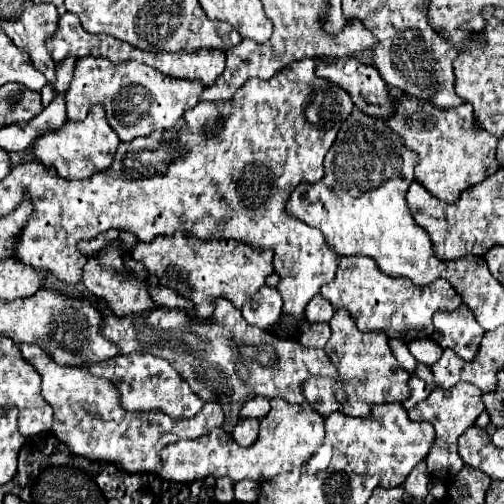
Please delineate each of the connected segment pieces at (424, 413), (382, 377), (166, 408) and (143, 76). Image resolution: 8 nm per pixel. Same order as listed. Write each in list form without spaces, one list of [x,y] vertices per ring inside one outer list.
[[[457,383],[451,389],[433,389],[423,403],[417,403],[413,409],[409,409],[409,417],[413,421],[429,421],[435,427],[435,445],[431,447],[425,461],[431,477],[449,483],[459,473],[459,469],[463,469],[465,463],[457,453],[457,439],[475,423],[475,419],[483,413],[483,409],[485,405],[481,401],[481,391],[469,383]]]
[[[337,309],[333,319],[329,321],[329,326],[331,336],[325,351],[331,361],[337,365],[340,376],[336,379],[313,377],[313,379],[307,379],[303,385],[305,399],[311,403],[311,407],[315,407],[315,411],[319,415],[327,417],[329,413],[341,409],[335,399],[335,393],[339,390],[347,393],[347,403],[343,405],[341,413],[351,415],[351,417],[369,415],[373,403],[385,403],[385,401],[403,403],[409,397],[409,387],[407,387],[407,379],[411,377],[409,371],[399,367],[397,359],[393,357],[393,353],[387,345],[373,341],[373,339],[387,339],[387,335],[383,335],[383,331],[369,331],[369,333],[359,331],[347,309]]]
[[[151,353],[117,355],[101,363],[87,363],[85,367],[91,375],[107,377],[119,389],[121,407],[129,413],[161,411],[173,419],[181,419],[181,417],[195,417],[203,409],[203,401],[189,389],[187,381],[179,377],[179,373],[169,365],[169,361],[159,359]]]
[[[81,57],[75,64],[74,74],[67,91],[67,117],[83,121],[87,111],[101,103],[107,111],[109,125],[115,129],[121,141],[131,141],[139,135],[149,135],[153,131],[171,131],[173,127],[183,127],[183,113],[199,103],[199,95],[207,87],[199,81],[171,79],[161,71],[137,63],[123,61],[113,63],[105,57]]]

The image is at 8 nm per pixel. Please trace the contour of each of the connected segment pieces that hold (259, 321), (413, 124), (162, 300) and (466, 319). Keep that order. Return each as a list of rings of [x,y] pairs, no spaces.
[[[265,285],[251,297],[251,307],[241,307],[241,311],[247,323],[267,329],[279,319],[283,311],[283,299],[277,289]]]
[[[401,93],[393,97],[393,113],[385,123],[417,153],[419,161],[415,167],[415,179],[423,183],[433,197],[445,203],[453,203],[465,189],[481,183],[499,169],[495,159],[497,139],[475,127],[471,103],[443,111],[435,107],[435,103]]]
[[[149,287],[149,293],[151,293],[151,297],[153,297],[153,301],[155,301],[157,305],[179,307],[179,309],[185,309],[185,311],[189,311],[189,313],[195,315],[193,305],[191,305],[187,299],[183,299],[183,297],[179,297],[177,293],[173,293],[171,289],[167,289],[167,287]]]
[[[461,305],[451,313],[439,313],[433,319],[435,331],[431,339],[443,349],[453,349],[461,359],[471,361],[485,335],[483,327],[475,321],[473,313]]]

